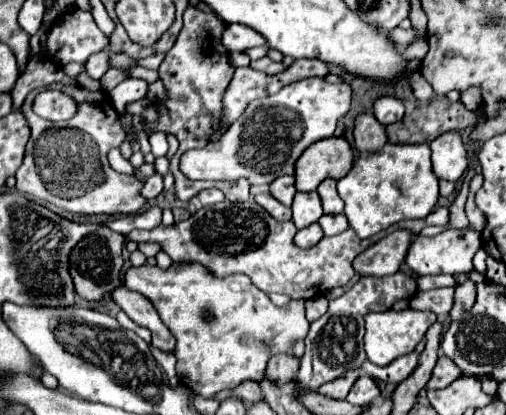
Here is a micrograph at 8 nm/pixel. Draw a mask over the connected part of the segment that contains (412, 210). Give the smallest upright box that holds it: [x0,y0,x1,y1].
[338,143,438,239]

